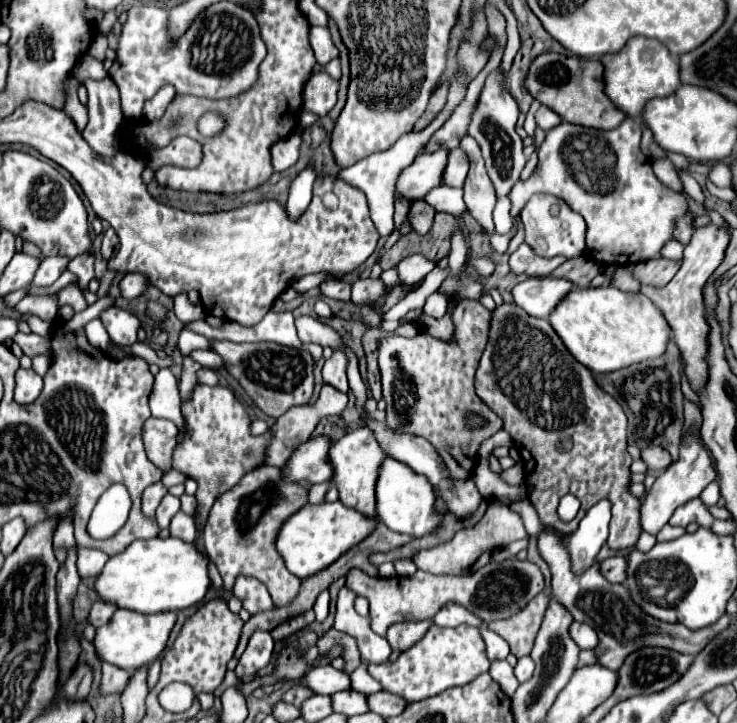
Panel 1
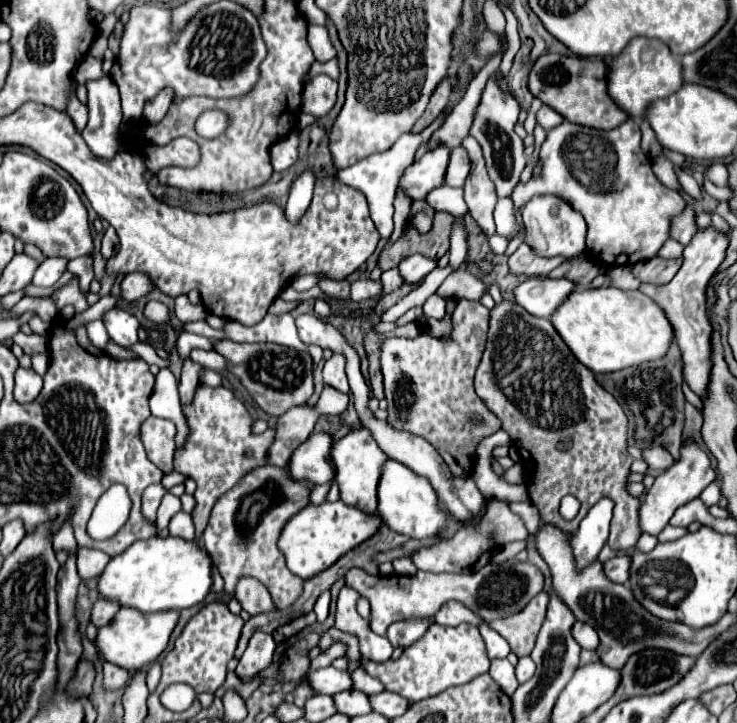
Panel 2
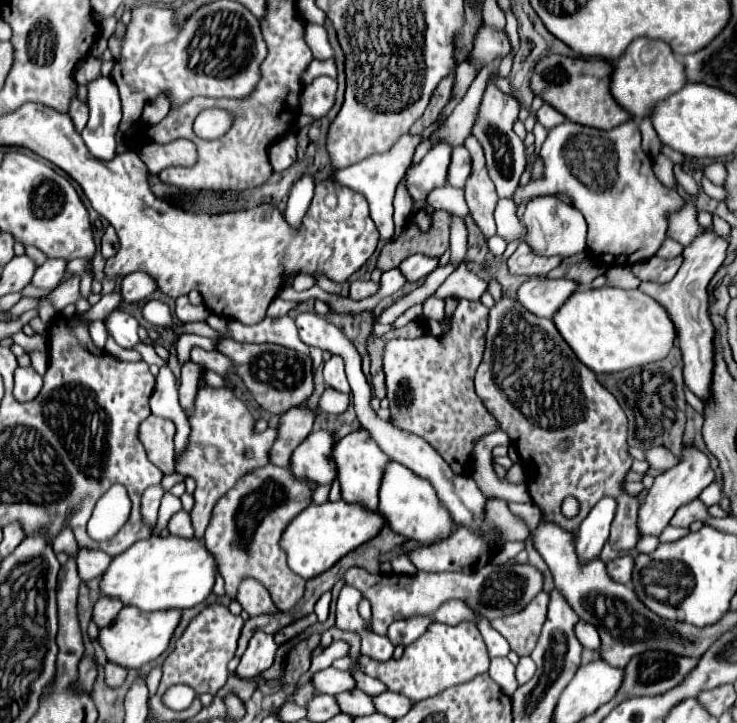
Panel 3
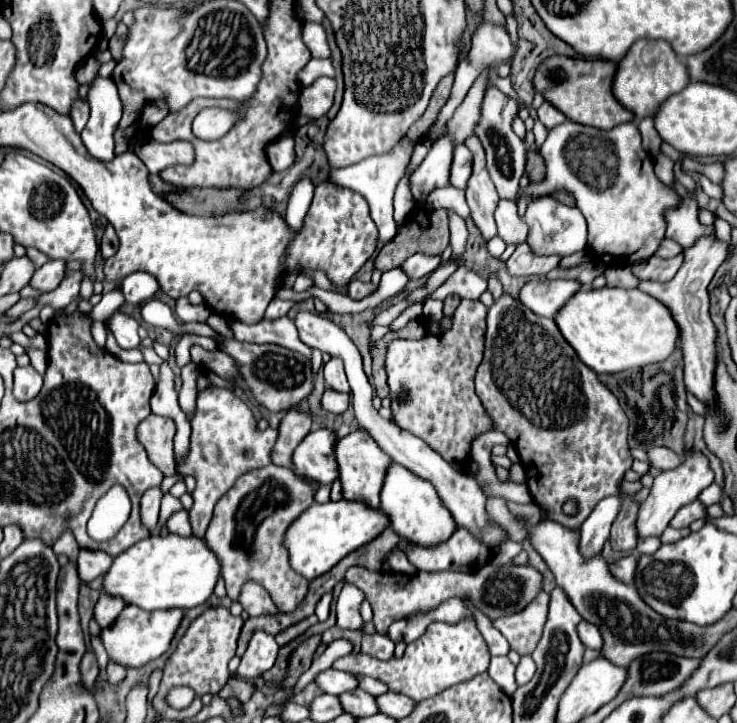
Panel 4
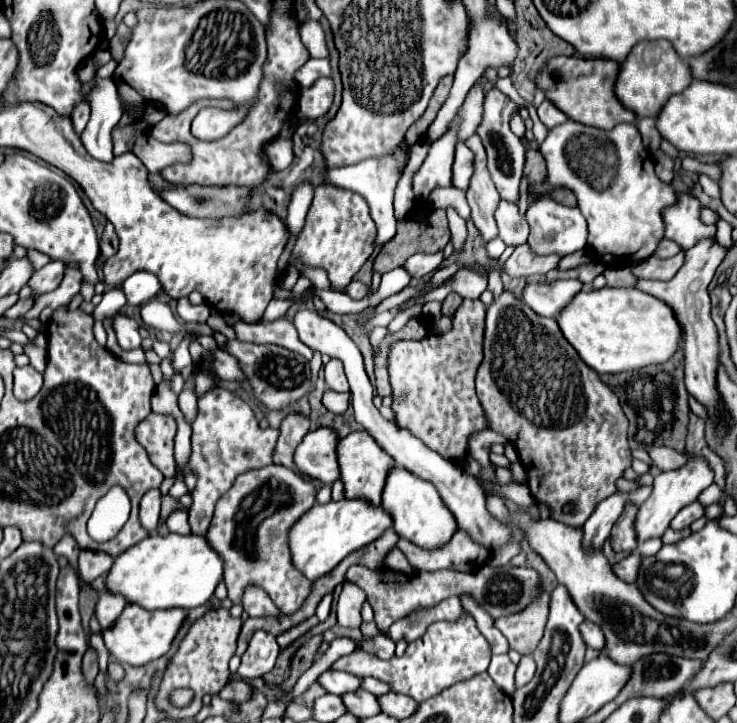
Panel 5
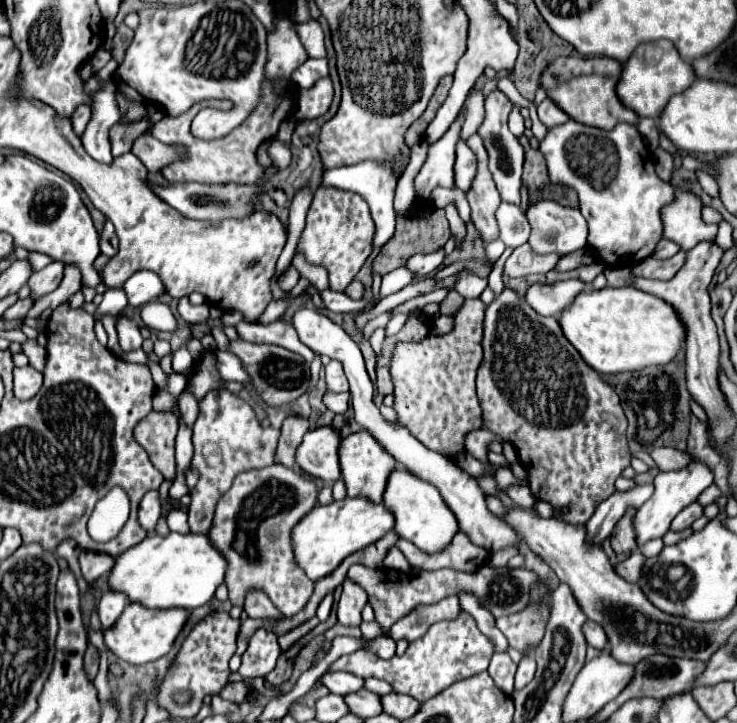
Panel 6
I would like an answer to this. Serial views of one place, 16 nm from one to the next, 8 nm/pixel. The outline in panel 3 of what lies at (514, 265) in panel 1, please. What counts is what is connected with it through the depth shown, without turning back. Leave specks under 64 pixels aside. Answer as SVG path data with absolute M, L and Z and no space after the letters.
M522 242L518 250L508 258L508 268L510 268L510 274L516 274L516 276L522 274L528 278L546 278L548 272L560 266L562 260L564 260L562 256L542 258L534 254L526 242Z

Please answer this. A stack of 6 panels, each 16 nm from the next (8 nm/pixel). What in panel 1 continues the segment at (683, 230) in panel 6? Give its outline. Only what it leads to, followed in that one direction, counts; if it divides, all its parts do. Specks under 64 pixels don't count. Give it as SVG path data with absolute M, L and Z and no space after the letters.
M688 212L688 216L684 216L684 220L678 220L676 222L676 240L682 242L682 244L688 244L688 240L692 238L694 234L694 228L692 228L692 214Z

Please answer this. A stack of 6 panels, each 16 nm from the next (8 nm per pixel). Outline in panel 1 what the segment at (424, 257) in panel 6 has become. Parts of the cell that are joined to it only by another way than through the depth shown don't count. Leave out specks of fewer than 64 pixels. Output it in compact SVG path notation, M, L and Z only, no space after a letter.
M414 254L414 256L404 258L404 260L398 264L396 270L398 270L400 284L416 284L416 282L422 280L432 268L434 268L434 262L426 260L426 258L420 256L420 254Z

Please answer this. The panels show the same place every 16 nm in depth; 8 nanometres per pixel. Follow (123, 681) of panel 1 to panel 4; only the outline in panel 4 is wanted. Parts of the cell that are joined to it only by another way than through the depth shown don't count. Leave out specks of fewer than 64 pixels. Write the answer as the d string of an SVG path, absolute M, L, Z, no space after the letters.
M106 668L106 682L112 686L118 686L126 678L124 668Z

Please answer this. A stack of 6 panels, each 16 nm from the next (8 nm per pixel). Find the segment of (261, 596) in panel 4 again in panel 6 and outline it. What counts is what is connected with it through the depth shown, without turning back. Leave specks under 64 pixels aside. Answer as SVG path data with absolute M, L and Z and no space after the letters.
M248 592L244 598L244 612L250 618L280 618L280 612L276 612L276 606L264 596L264 592Z

